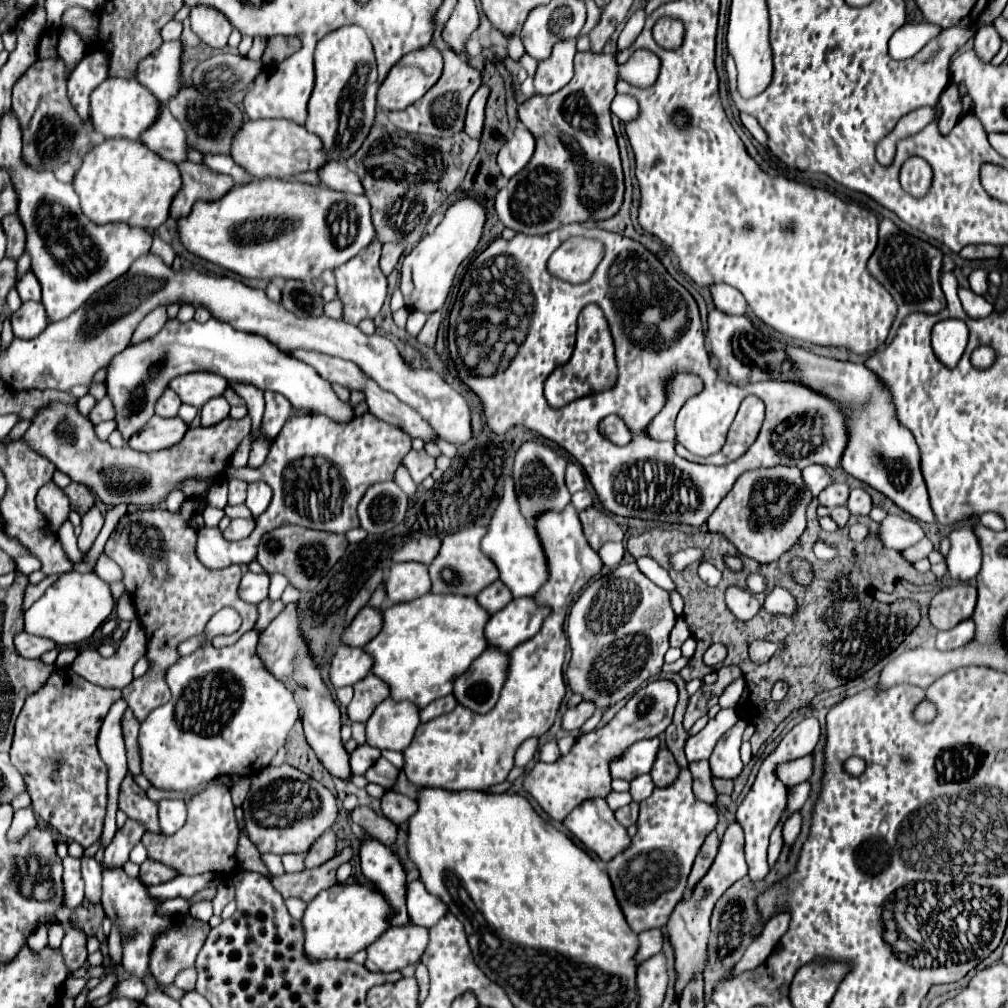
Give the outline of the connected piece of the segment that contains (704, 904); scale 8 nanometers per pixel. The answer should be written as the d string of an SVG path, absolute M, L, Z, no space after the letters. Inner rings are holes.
M733 822L729 824L723 842L719 846L719 854L711 866L711 870L705 874L705 878L695 886L693 894L689 900L681 900L677 908L673 910L669 924L667 924L667 934L673 942L675 948L675 970L677 970L677 996L681 994L683 986L689 982L689 978L695 972L703 972L705 960L707 960L707 938L709 938L709 916L713 912L715 902L719 896L737 880L741 880L747 874L747 862L743 856L743 828Z

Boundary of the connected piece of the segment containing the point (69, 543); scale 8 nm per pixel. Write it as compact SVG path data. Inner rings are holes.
M69 518L61 524L57 536L59 536L59 540L61 540L61 544L63 544L63 548L65 548L65 552L67 552L67 556L69 556L71 560L81 560L81 558L83 558L83 554L79 554L77 536L75 536L75 532L73 532L73 524L69 522Z

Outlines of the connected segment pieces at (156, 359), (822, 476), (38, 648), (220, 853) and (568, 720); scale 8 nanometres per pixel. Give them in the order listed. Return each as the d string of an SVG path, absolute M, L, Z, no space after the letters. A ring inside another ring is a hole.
M215 318L207 320L205 324L199 324L195 320L187 324L169 320L155 338L145 340L137 346L129 346L121 354L117 354L107 370L107 394L113 398L117 410L117 430L123 434L125 442L133 434L137 434L155 414L153 408L157 398L175 376L199 370L219 374L227 380L251 382L261 390L279 392L291 402L293 408L327 416L337 424L349 424L355 418L353 406L339 400L333 386L323 380L309 364L287 356L265 336L235 330L233 326Z
M807 466L801 470L803 482L807 486L809 492L813 492L813 496L819 496L819 492L833 482L833 478L827 474L827 470L823 466Z
M27 632L15 634L15 650L19 650L19 656L23 658L41 658L41 654L55 648L53 640L31 636Z
M209 786L203 794L187 800L187 822L175 836L164 836L146 832L142 837L149 858L157 860L177 874L207 874L217 872L233 876L237 872L237 840L239 828L235 820L235 806L227 786Z
M581 702L581 704L577 704L575 708L569 708L569 710L563 714L563 718L561 718L561 728L563 728L565 732L571 732L571 730L583 726L583 722L585 722L593 712L595 712L593 702L589 702L589 704L587 704L587 702Z

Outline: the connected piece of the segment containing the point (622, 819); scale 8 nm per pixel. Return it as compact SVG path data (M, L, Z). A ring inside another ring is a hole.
M631 802L619 810L615 810L615 818L619 824L623 824L625 828L629 828L631 824L637 822L637 812L639 812L639 804L637 802Z

